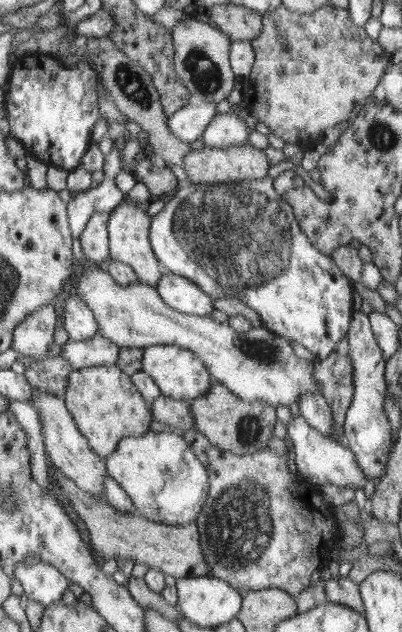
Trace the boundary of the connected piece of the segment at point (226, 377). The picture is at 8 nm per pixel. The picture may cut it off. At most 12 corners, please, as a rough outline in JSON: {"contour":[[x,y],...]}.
{"contour":[[94,263],[75,284],[119,347],[176,345],[241,399],[320,392],[316,362],[266,327],[239,333],[121,286]]}

